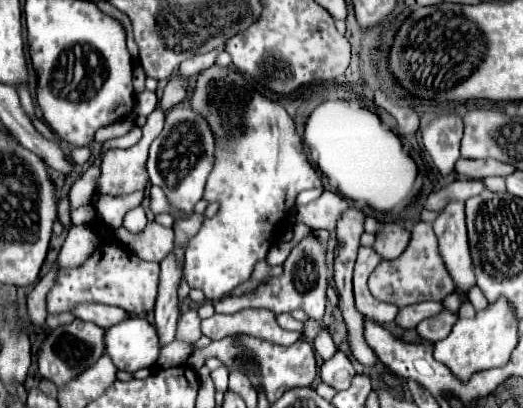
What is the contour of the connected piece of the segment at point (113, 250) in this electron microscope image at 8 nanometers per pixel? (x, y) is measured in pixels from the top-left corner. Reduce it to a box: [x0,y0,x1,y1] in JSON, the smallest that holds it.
[47,216,159,316]

